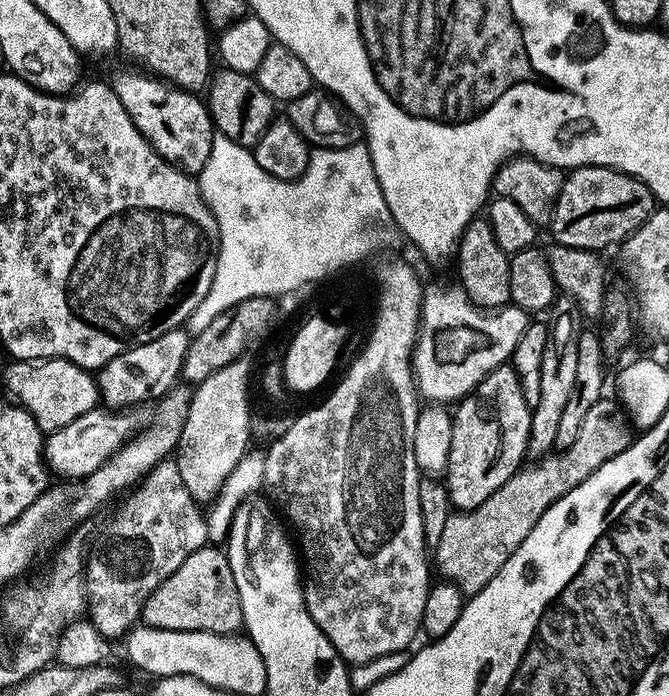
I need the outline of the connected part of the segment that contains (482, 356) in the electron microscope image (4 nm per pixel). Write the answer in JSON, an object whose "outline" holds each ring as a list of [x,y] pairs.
{"outline":[[[440,284],[428,285],[420,308],[420,324],[412,348],[413,383],[421,399],[432,404],[446,406],[457,403],[469,395],[494,369],[507,363],[518,346],[522,334],[532,323],[531,315],[524,308],[508,303],[500,308],[479,308],[469,302],[464,290],[457,285],[446,287]]]}

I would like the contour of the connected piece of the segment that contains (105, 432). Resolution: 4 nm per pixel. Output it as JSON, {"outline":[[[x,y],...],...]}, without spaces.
{"outline":[[[97,406],[82,414],[82,418],[74,418],[74,422],[66,422],[66,426],[47,433],[44,437],[44,463],[48,465],[49,473],[53,477],[65,476],[73,482],[82,481],[132,439],[138,428],[136,414],[132,410],[109,410]]]}

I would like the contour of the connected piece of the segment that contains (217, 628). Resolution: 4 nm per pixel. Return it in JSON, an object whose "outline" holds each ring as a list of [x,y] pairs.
{"outline":[[[220,546],[194,550],[194,554],[190,554],[190,558],[186,558],[186,562],[182,562],[182,566],[178,566],[166,582],[162,582],[150,598],[146,598],[140,620],[150,628],[179,632],[209,632],[218,636],[239,633],[244,619],[238,602],[238,590],[234,586],[234,574],[230,574],[227,551]]]}

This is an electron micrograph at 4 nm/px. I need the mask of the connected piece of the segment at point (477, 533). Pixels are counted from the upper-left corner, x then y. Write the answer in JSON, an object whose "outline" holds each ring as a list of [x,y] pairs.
{"outline":[[[602,398],[594,402],[586,418],[582,418],[578,438],[574,438],[570,446],[539,457],[535,462],[525,463],[477,508],[456,510],[449,515],[446,526],[442,526],[442,538],[438,538],[438,546],[434,549],[435,571],[437,568],[444,575],[441,577],[456,586],[465,597],[478,594],[478,590],[482,590],[482,586],[486,586],[486,582],[506,566],[506,558],[522,546],[526,534],[534,530],[538,518],[546,514],[549,506],[570,494],[574,486],[586,482],[598,466],[622,454],[633,439],[634,429],[615,399]]]}

